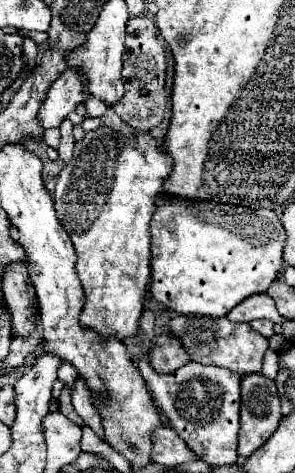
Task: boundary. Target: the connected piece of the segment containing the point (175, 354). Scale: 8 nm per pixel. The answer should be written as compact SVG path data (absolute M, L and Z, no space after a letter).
M161 332L155 338L155 346L151 350L149 362L155 372L169 374L181 368L183 364L189 364L191 356L183 348L183 344L179 344L179 338L173 332Z

